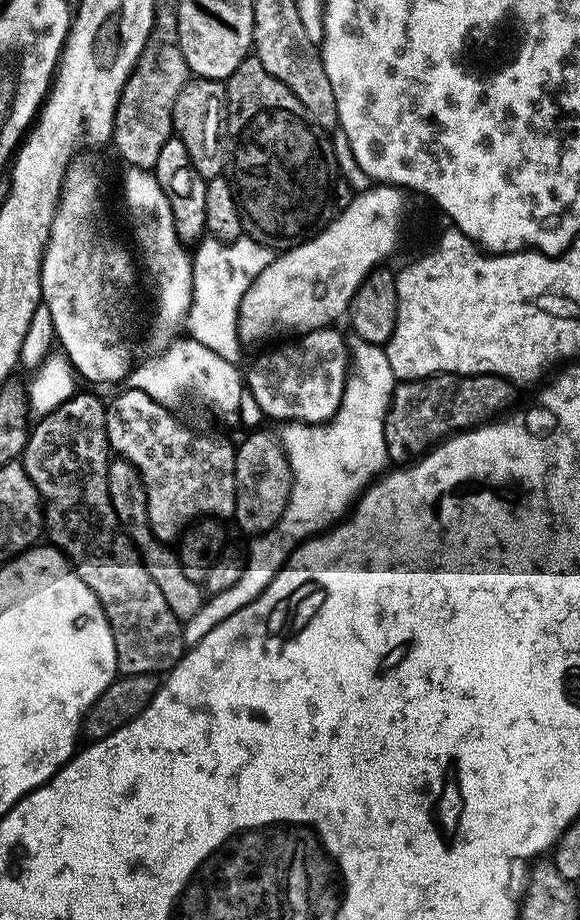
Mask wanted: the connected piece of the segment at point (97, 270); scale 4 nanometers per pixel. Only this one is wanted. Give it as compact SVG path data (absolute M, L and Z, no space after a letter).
M77 163L75 165L75 167L73 167L71 169L71 171L69 171L68 175L64 181L64 188L60 192L60 201L58 202L58 206L56 207L56 213L54 214L54 222L52 223L52 229L50 230L50 234L48 235L48 244L46 247L44 247L44 261L42 262L42 270L40 271L40 299L43 302L43 304L45 306L47 306L50 310L50 318L53 319L53 330L55 332L55 335L54 335L55 339L57 341L58 341L58 339L60 339L60 344L62 347L64 347L64 348L61 348L63 355L67 356L68 361L70 361L70 363L72 363L73 368L76 369L77 377L79 377L79 379L81 381L89 380L89 382L92 384L112 384L115 382L115 380L121 379L120 381L123 381L125 379L125 377L127 377L129 375L129 372L130 372L130 363L128 364L128 359L131 358L132 352L130 349L128 349L127 342L124 341L124 319L126 319L128 316L128 312L127 312L128 299L131 298L132 291L134 291L136 288L136 268L137 268L137 265L134 263L133 253L131 251L129 251L130 253L128 253L127 250L124 249L123 246L120 245L119 242L116 241L114 237L112 237L112 228L110 225L108 225L107 214L104 213L104 192L102 189L100 189L100 176L99 176L99 174L96 173L95 170L92 169L90 165L88 165L88 164L80 164L79 165L79 164L80 163Z

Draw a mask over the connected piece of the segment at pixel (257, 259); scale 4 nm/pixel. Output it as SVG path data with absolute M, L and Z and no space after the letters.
M241 235L239 240L222 244L219 240L204 238L195 245L192 258L192 301L186 321L186 332L209 350L228 362L239 365L242 341L238 334L238 307L220 308L220 296L239 298L270 266L274 252L264 244Z

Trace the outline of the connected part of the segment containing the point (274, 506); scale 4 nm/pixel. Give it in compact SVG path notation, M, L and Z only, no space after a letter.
M252 430L236 450L236 515L234 524L244 532L263 534L275 528L288 505L292 471L279 435Z

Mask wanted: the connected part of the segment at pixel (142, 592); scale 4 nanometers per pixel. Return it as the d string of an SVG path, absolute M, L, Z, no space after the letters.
M77 390L69 400L62 402L62 406L58 406L58 410L35 421L34 427L28 433L22 463L44 504L44 526L47 539L52 539L49 540L51 547L62 552L78 578L82 578L82 582L90 586L110 622L117 669L126 676L164 674L184 657L184 626L174 610L170 610L162 590L158 590L158 582L150 578L150 570L146 570L146 566L140 561L132 539L114 514L114 506L108 493L110 449L106 434L107 413L105 401L100 401L92 392Z

